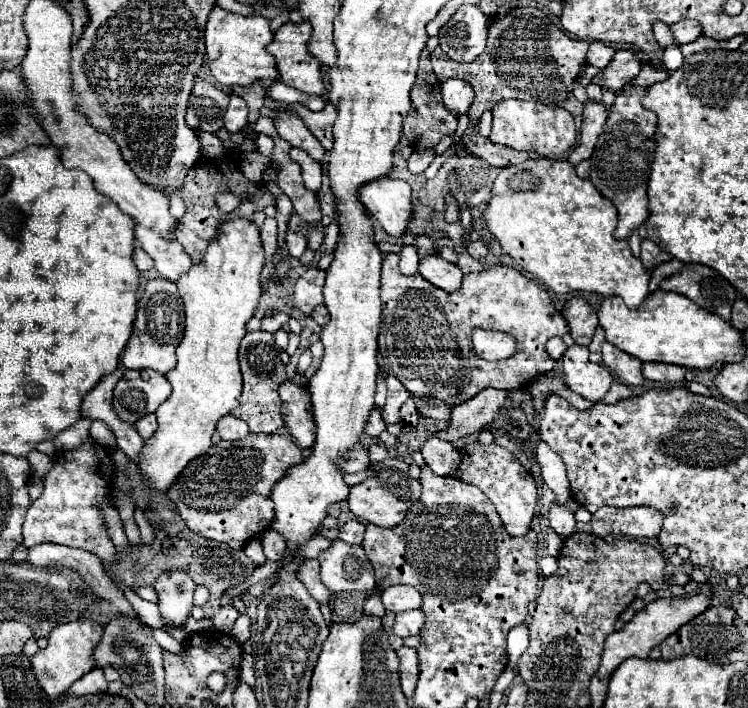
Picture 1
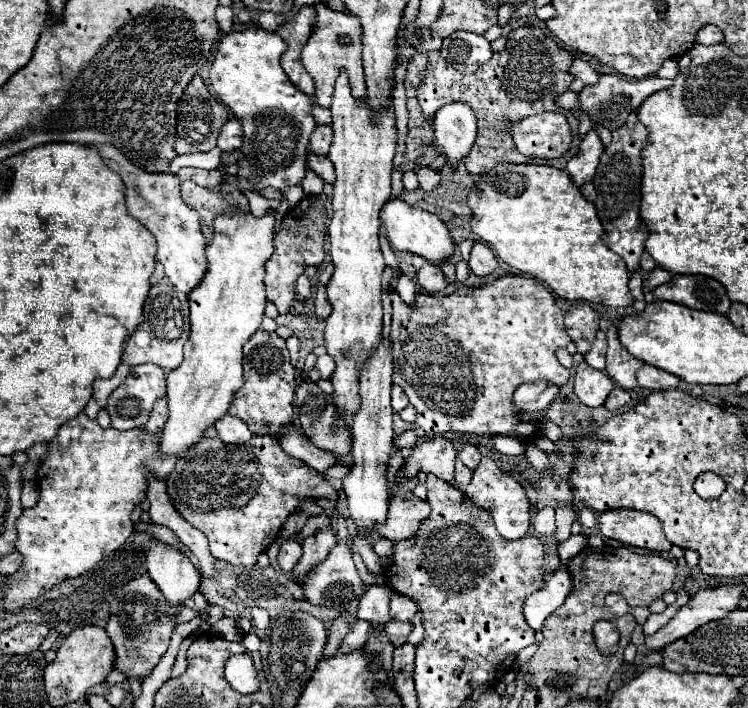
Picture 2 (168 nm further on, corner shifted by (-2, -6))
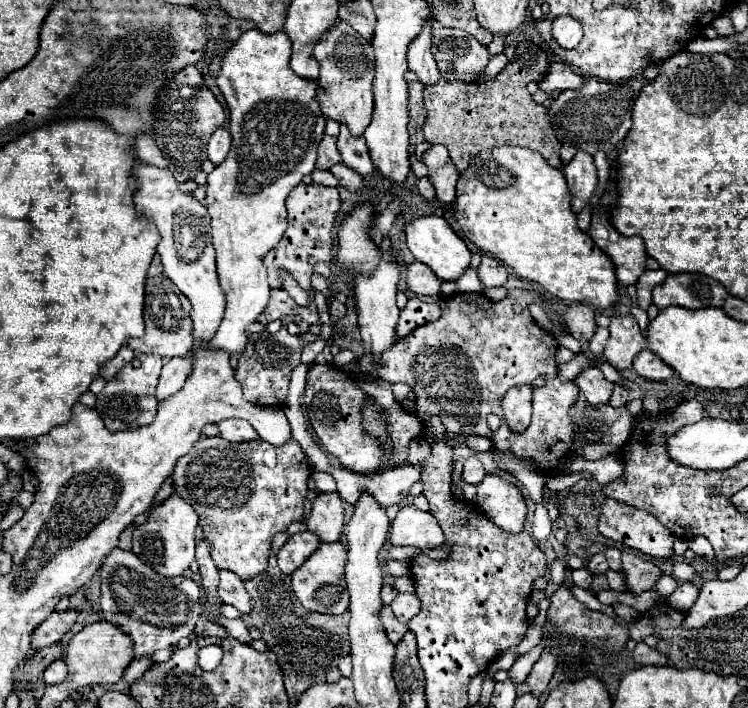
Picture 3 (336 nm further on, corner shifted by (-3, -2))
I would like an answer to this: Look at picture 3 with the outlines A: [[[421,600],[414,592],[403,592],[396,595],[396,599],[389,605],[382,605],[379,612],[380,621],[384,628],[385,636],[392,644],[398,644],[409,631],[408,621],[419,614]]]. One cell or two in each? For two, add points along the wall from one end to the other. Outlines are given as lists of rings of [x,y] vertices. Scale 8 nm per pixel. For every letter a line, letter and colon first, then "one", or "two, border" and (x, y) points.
A: two, border (390, 605), (391, 612), (401, 622), (406, 624)

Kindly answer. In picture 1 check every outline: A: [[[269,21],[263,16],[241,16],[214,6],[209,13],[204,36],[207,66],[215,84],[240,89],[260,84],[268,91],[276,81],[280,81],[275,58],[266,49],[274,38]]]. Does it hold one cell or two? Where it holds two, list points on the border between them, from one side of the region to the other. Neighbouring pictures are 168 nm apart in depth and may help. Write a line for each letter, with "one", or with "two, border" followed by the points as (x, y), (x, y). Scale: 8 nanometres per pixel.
A: one

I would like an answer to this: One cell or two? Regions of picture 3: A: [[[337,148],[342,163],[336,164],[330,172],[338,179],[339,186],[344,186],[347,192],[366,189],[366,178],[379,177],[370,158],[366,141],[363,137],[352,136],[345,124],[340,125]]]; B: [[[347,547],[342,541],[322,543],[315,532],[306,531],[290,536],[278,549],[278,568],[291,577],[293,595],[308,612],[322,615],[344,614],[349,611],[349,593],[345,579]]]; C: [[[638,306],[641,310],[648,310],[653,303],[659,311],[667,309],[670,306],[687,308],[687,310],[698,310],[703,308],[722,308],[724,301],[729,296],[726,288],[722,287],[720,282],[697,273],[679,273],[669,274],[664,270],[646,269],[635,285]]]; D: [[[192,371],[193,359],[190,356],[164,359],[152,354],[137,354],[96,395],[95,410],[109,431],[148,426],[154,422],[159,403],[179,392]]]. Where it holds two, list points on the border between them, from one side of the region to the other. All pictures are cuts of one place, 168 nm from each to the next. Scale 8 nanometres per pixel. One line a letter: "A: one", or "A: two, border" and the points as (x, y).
A: two, border (342, 163), (351, 167), (365, 178)
B: two, border (323, 543), (305, 560), (291, 576)
C: two, border (668, 273), (652, 289), (653, 302)
D: two, border (165, 359), (155, 388), (156, 398), (159, 402)

